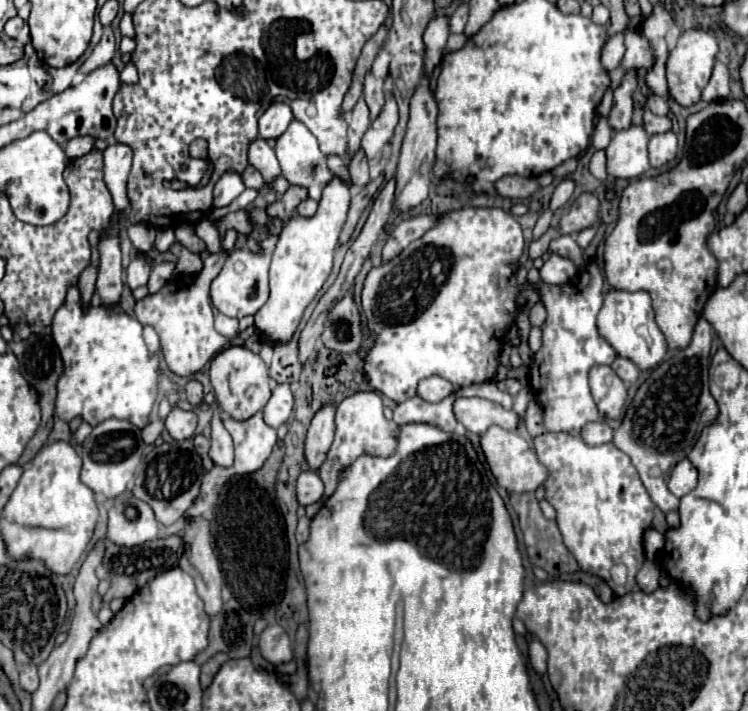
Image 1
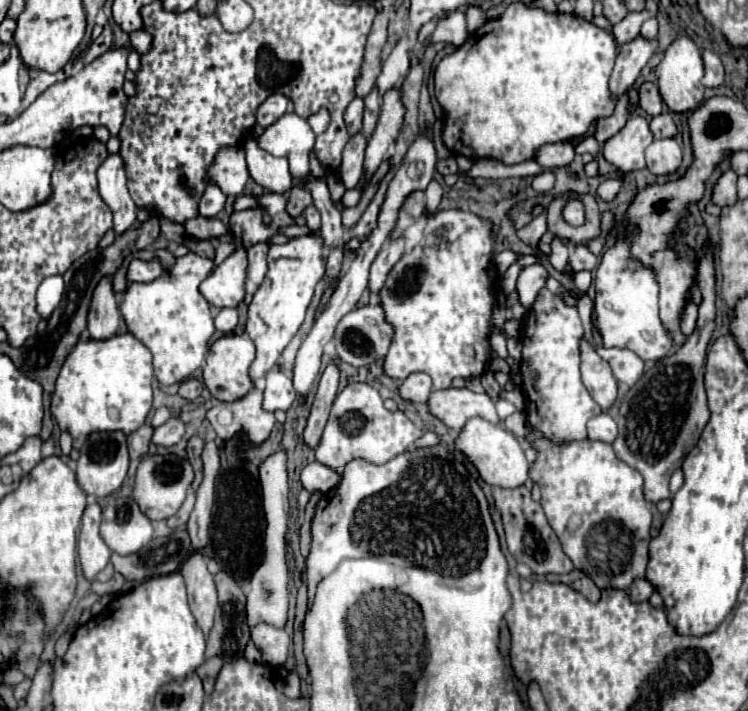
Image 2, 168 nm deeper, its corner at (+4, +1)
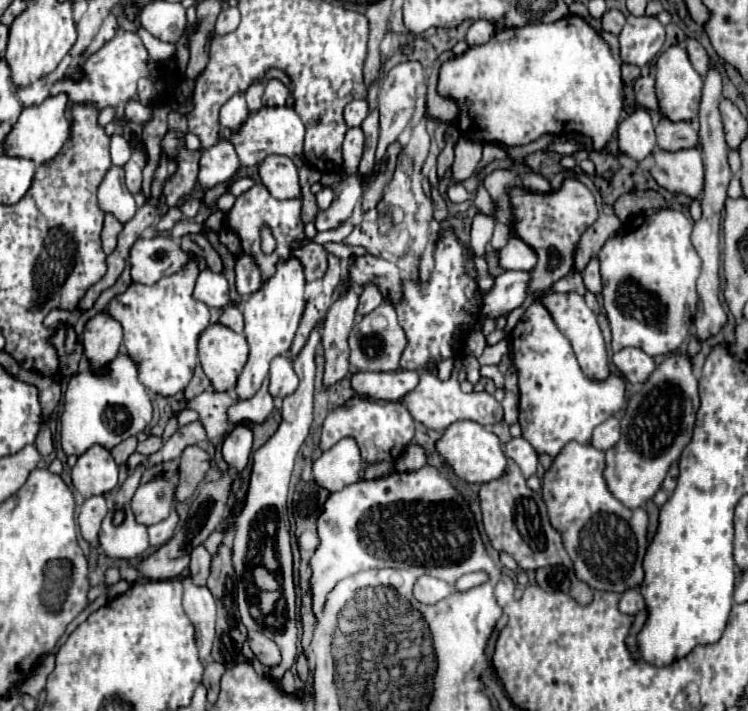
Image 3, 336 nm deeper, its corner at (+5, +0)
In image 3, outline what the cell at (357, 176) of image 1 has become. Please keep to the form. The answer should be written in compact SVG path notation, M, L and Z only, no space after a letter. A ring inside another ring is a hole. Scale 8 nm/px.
M349 128L343 140L343 170L347 176L357 174L357 166L363 154L363 144L365 136L361 128Z

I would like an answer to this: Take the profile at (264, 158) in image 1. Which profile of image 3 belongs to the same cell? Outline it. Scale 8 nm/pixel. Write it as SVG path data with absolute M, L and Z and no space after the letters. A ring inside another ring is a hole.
M267 156L259 166L259 178L277 200L301 196L299 168L287 156Z

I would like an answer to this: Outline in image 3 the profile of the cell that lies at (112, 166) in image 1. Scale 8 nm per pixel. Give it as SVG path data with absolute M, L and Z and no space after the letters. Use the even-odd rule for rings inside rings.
M113 166L107 172L105 180L99 186L99 208L107 214L113 214L121 224L129 222L135 216L137 206L133 194L125 186L123 168Z

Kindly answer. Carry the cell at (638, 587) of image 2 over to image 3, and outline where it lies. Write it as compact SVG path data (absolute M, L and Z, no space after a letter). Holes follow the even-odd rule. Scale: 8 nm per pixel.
M627 590L623 592L621 600L619 600L619 610L623 614L629 614L629 616L635 616L637 612L641 612L645 608L645 602L643 602L643 596L639 590Z

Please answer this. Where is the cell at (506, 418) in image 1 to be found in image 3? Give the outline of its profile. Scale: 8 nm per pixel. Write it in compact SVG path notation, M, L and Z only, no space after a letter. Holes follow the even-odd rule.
M457 353L454 357L454 371L447 382L441 382L431 370L423 370L419 374L419 384L415 390L411 390L407 396L403 396L403 402L407 406L407 410L411 412L411 416L425 424L427 428L433 430L445 430L449 424L457 422L457 420L473 420L479 422L483 426L491 426L503 420L503 408L501 404L487 392L463 392L460 382L458 381L458 373L463 368L464 356Z

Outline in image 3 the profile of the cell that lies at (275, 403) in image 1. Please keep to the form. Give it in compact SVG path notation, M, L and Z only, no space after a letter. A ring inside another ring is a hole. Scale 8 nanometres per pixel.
M277 356L271 362L271 384L269 384L269 392L271 396L289 396L291 392L295 392L299 384L299 378L293 370L293 358L289 356Z

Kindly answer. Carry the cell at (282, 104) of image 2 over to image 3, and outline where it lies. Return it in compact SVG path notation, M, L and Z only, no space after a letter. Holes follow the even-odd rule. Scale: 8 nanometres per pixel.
M267 80L263 104L265 106L283 106L289 96L289 88L281 80Z

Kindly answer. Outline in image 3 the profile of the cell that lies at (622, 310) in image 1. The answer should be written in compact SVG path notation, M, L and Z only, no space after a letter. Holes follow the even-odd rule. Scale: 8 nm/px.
M661 208L631 216L621 228L611 236L601 252L601 276L603 276L603 306L609 318L611 334L613 334L613 352L623 348L641 348L649 356L671 354L675 352L693 326L693 314L697 308L697 290L695 282L701 272L701 258L697 256L691 244L691 230L693 220L687 218L683 212L673 208Z

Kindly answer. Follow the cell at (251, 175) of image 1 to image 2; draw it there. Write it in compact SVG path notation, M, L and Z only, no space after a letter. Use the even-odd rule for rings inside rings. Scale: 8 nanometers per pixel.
M226 147L224 151L220 151L220 155L216 155L216 163L212 165L212 171L208 171L208 175L212 175L210 181L214 181L226 195L234 195L234 197L242 195L244 185L250 177L246 159L244 159L244 149Z

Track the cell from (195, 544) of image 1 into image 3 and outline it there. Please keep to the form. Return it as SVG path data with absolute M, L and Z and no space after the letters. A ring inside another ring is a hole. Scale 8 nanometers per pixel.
M191 578L183 580L183 608L195 626L195 642L201 662L211 660L211 646L215 636L215 598L205 586L195 586Z

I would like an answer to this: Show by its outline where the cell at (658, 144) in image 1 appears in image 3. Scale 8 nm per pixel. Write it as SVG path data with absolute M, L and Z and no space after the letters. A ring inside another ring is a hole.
M697 148L683 150L683 152L657 150L657 152L653 152L653 160L655 160L655 164L651 168L651 174L659 186L663 186L665 190L675 192L675 194L685 194L691 200L699 198L699 194L703 192L703 154Z

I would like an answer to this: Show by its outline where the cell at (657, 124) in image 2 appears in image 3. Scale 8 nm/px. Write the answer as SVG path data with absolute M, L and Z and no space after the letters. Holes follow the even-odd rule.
M661 118L655 132L657 132L657 146L667 152L695 148L699 144L699 134L697 130L691 128L689 122L671 122L667 118Z

